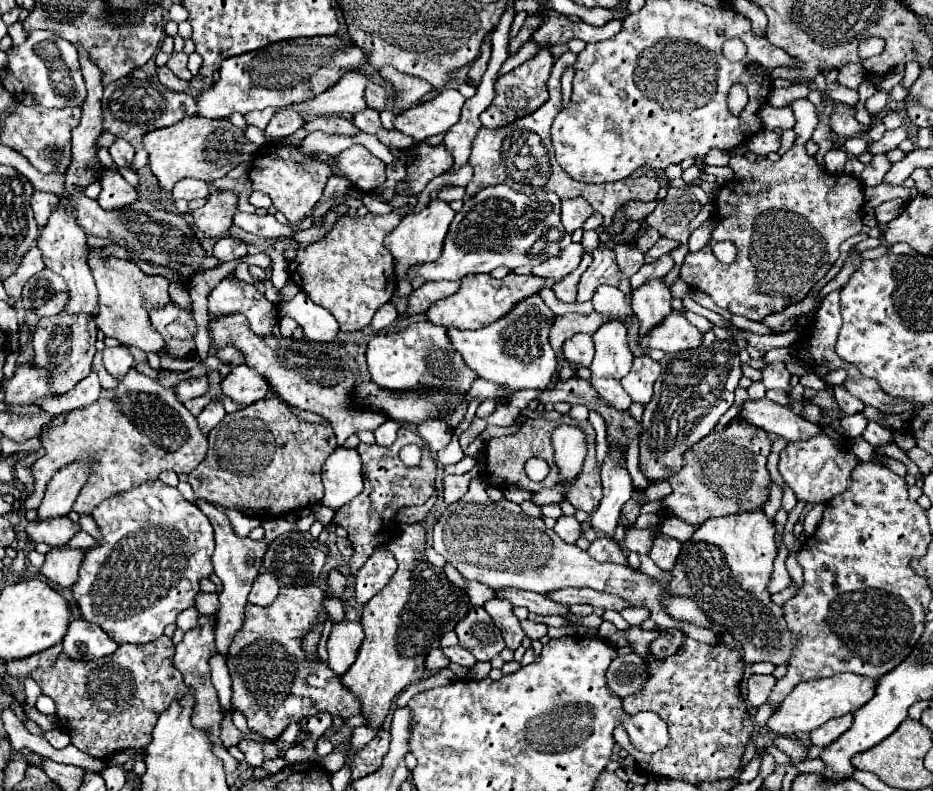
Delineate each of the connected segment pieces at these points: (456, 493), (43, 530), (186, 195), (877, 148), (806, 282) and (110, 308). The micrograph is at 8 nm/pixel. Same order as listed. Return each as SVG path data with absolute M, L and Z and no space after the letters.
M476 465L472 471L464 475L446 475L444 477L444 503L452 505L454 501L458 501L468 491L470 479L476 475L480 475L480 465Z
M70 517L30 521L26 527L28 539L32 539L34 543L48 543L52 547L66 545L78 531L80 531L80 525L76 521L72 521Z
M188 177L188 179L178 181L178 185L174 185L172 195L174 195L174 199L192 201L192 199L208 197L208 195L210 195L210 187L208 187L208 183L204 183L204 181L198 181L198 179L190 179L190 177Z
M898 127L898 129L894 129L894 131L886 131L880 141L874 141L874 143L868 145L868 151L870 151L872 155L892 151L892 149L896 149L906 137L908 137L908 129L906 129L906 127Z
M794 99L790 107L796 115L796 141L778 163L766 157L752 163L744 155L730 155L728 165L736 177L716 195L716 215L722 217L712 239L732 241L738 249L736 261L732 265L720 263L712 249L704 247L688 253L680 269L680 279L686 285L708 293L720 309L750 321L764 321L764 317L800 303L836 263L840 243L864 227L860 181L844 173L828 175L804 151L818 125L816 107L808 99Z
M100 249L90 251L90 269L94 273L96 287L100 293L100 313L96 317L98 329L110 337L116 337L122 345L138 347L144 353L160 353L166 343L164 343L162 335L150 325L150 315L144 307L144 301L148 301L156 307L168 305L170 303L170 295L168 295L170 281L160 275L150 277L150 275L142 273L142 269L128 259L112 257L108 261L102 261Z

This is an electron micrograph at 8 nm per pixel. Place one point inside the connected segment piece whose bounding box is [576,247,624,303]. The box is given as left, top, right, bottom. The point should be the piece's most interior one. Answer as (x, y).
(603, 270)

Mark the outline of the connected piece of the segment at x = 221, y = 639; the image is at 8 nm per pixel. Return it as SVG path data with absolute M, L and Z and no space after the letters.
M198 501L198 507L212 521L214 533L216 533L216 551L212 555L212 563L214 563L214 573L222 579L222 587L224 587L222 593L218 595L220 609L216 613L216 649L218 649L218 653L222 653L222 657L226 657L226 653L230 649L230 641L234 639L234 633L238 633L238 629L242 629L242 625L244 625L244 611L246 611L246 605L248 605L248 593L250 593L252 581L260 573L260 565L262 565L268 543L274 541L276 537L280 537L282 533L292 531L296 527L308 529L310 523L316 521L316 517L314 513L311 513L306 517L302 517L302 519L298 519L298 521L294 521L294 523L288 523L284 519L270 519L270 521L266 521L266 537L258 543L258 541L252 541L248 537L246 539L236 537L228 517L224 513L220 513L212 503Z

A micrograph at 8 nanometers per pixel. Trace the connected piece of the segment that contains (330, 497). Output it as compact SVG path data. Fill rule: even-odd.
M336 447L322 467L326 495L322 505L340 509L344 503L362 493L362 463L356 449Z

